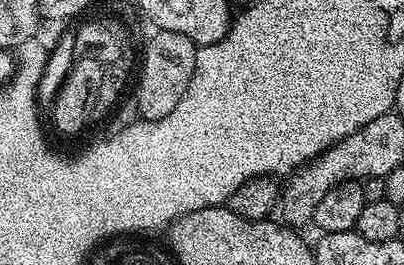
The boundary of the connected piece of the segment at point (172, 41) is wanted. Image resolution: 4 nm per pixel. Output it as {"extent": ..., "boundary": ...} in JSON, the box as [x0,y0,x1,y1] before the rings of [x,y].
{"extent":[133,29,196,121],"boundary":[[[164,29],[152,32],[147,46],[143,49],[143,70],[139,73],[139,86],[133,90],[137,101],[140,118],[144,121],[165,119],[177,103],[181,103],[181,95],[189,91],[189,79],[193,79],[195,70],[196,46],[185,35],[177,35],[177,31]]]}

